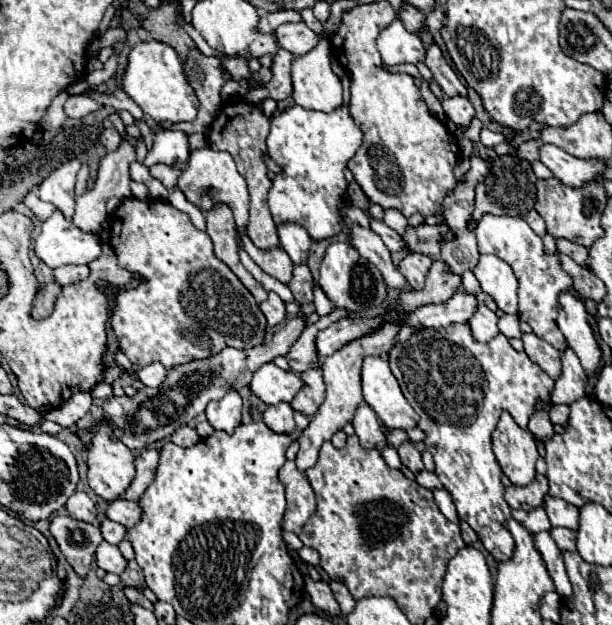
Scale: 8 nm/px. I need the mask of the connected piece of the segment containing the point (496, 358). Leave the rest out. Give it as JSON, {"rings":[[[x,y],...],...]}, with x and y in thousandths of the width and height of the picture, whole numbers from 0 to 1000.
{"rings":[[[763,517],[717,526],[691,526],[681,536],[672,536],[668,546],[645,549],[636,562],[636,584],[652,610],[662,638],[685,664],[681,683],[694,693],[694,718],[711,734],[711,760],[737,789],[750,830],[763,834],[770,846],[776,846],[792,878],[812,898],[832,894],[838,885],[838,859],[825,846],[825,834],[835,827],[835,814],[822,798],[825,779],[819,773],[819,747],[812,744],[802,722],[802,693],[822,658],[828,658],[851,686],[861,686],[861,674],[871,661],[877,635],[897,645],[897,616],[904,616],[904,606],[855,562],[842,562],[819,533],[796,549],[776,546]]]}

